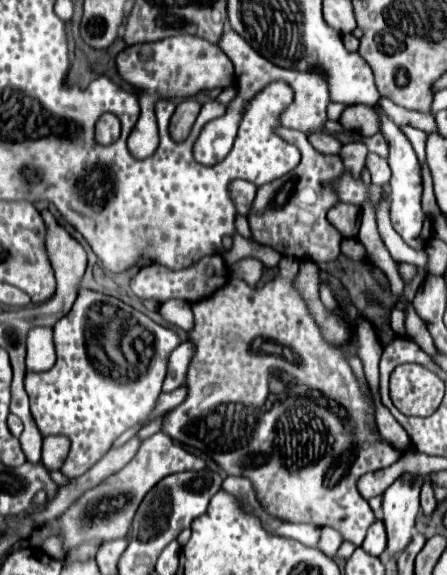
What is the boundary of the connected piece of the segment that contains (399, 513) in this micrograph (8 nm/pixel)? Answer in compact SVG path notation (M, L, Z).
M402 474L382 496L384 524L388 532L388 546L384 558L398 556L410 542L414 522L420 510L420 488L424 476L420 474Z

